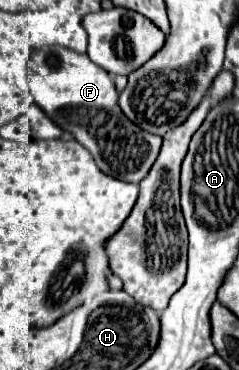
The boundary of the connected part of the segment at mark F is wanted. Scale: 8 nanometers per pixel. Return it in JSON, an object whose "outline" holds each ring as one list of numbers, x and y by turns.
{"outline":[[42,46,38,50,32,50,30,60,28,60,28,82,30,82,30,94,38,102,38,106,62,128,68,130,76,136,76,140,94,156,98,168,118,180,124,182,134,182,138,184,140,180,146,178,150,172,152,164,158,158,162,138,154,136,150,132,140,130,136,124,132,124,122,110,118,108,118,94,114,88,112,78,108,76,106,70,96,66,86,54,72,52,70,48,64,46]]}

